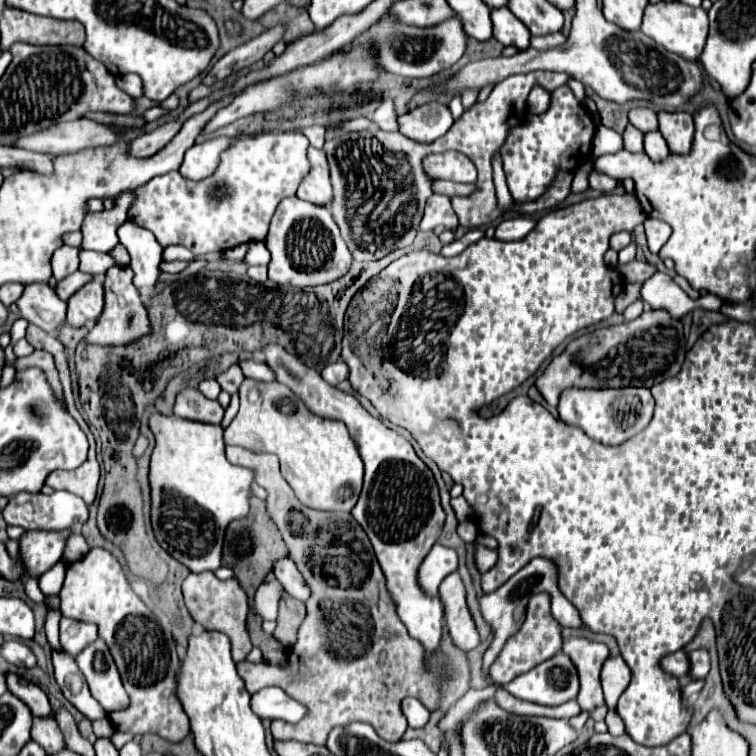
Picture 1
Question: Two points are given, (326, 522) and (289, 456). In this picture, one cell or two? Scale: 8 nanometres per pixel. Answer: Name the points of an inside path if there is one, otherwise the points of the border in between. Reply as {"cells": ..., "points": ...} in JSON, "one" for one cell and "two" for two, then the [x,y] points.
{"cells":"two","points":[[264,453],[271,453],[279,457],[281,474],[292,488],[294,495],[300,500],[300,503],[303,503],[306,507],[323,512],[351,512]]}

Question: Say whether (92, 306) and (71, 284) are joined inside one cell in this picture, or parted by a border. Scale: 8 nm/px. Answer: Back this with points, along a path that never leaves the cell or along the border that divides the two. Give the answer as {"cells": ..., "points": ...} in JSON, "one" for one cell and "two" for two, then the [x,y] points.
{"cells":"two","points":[[66,301],[93,278]]}

